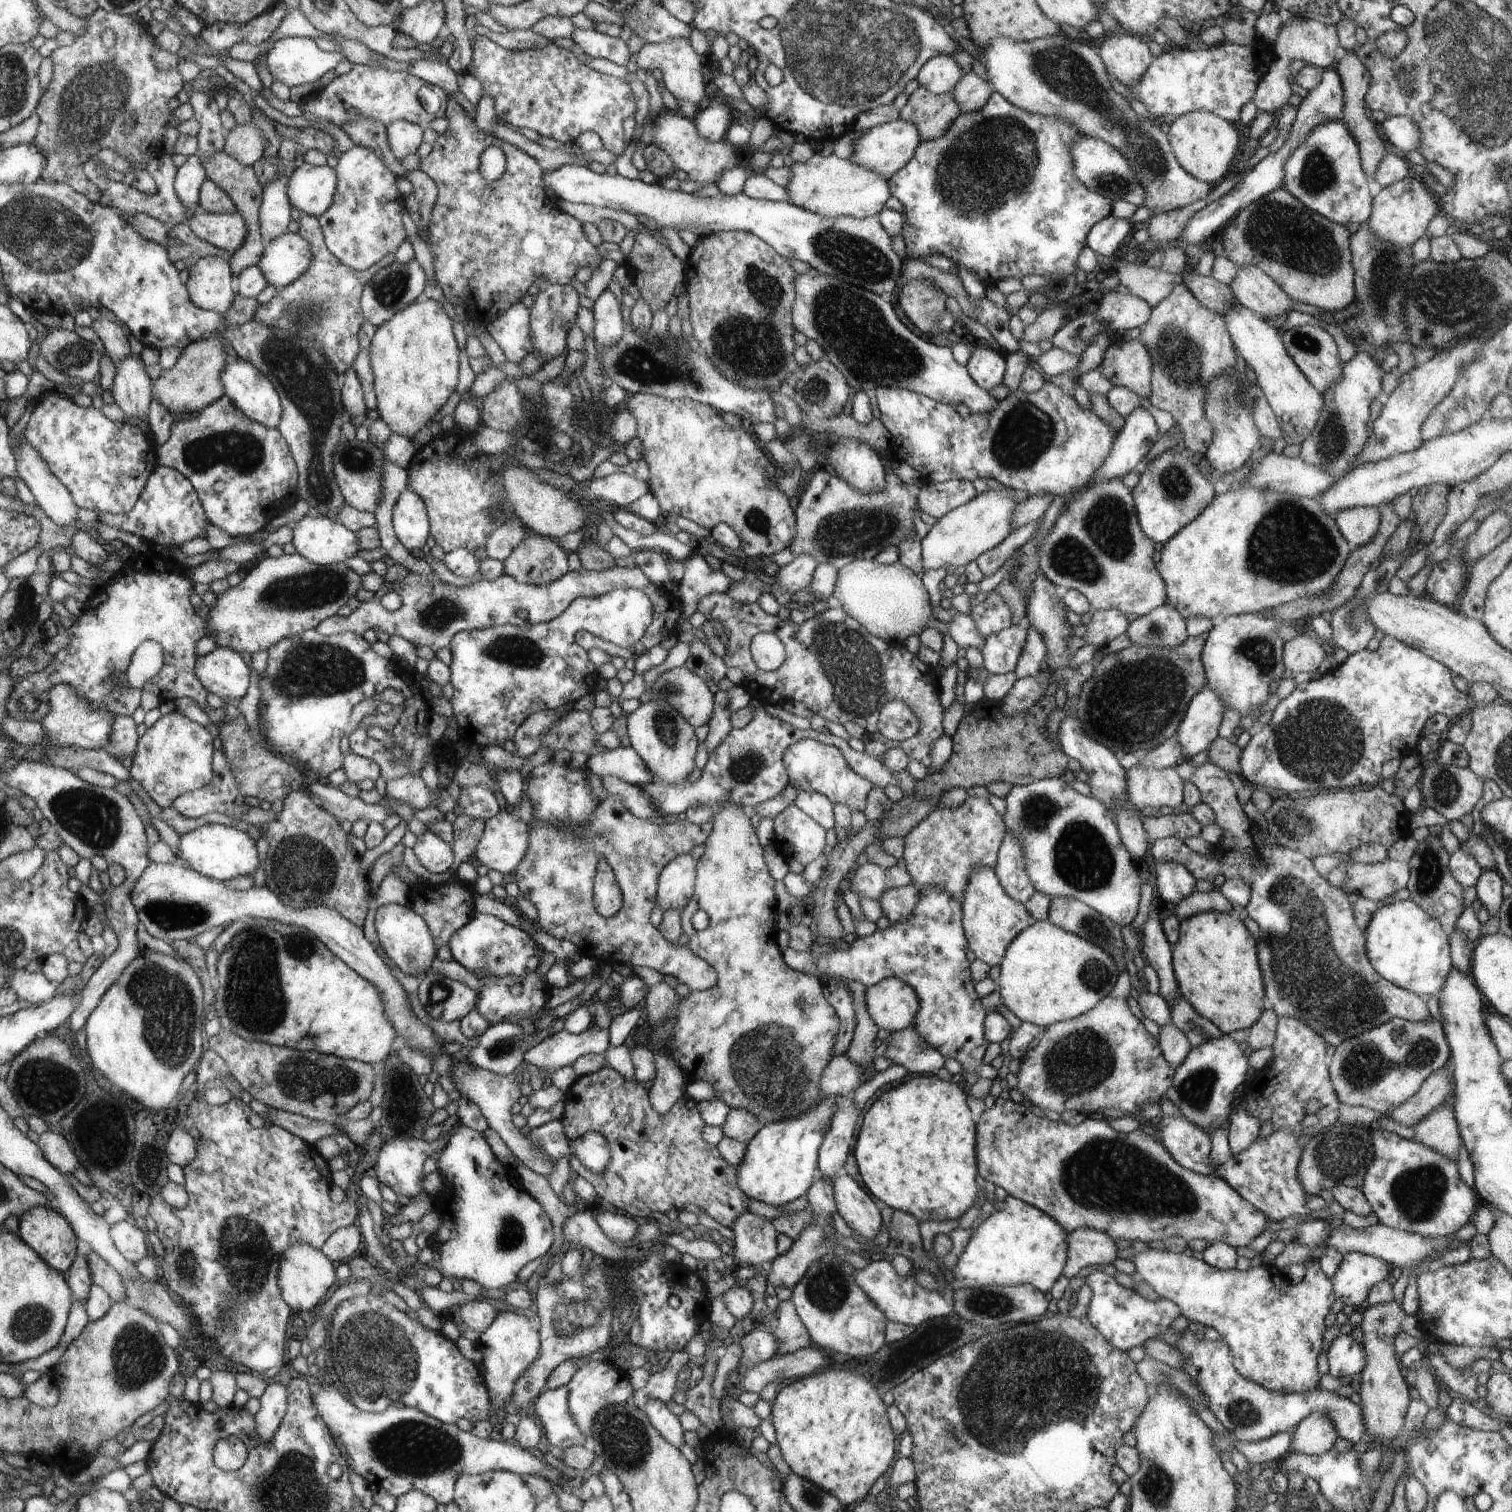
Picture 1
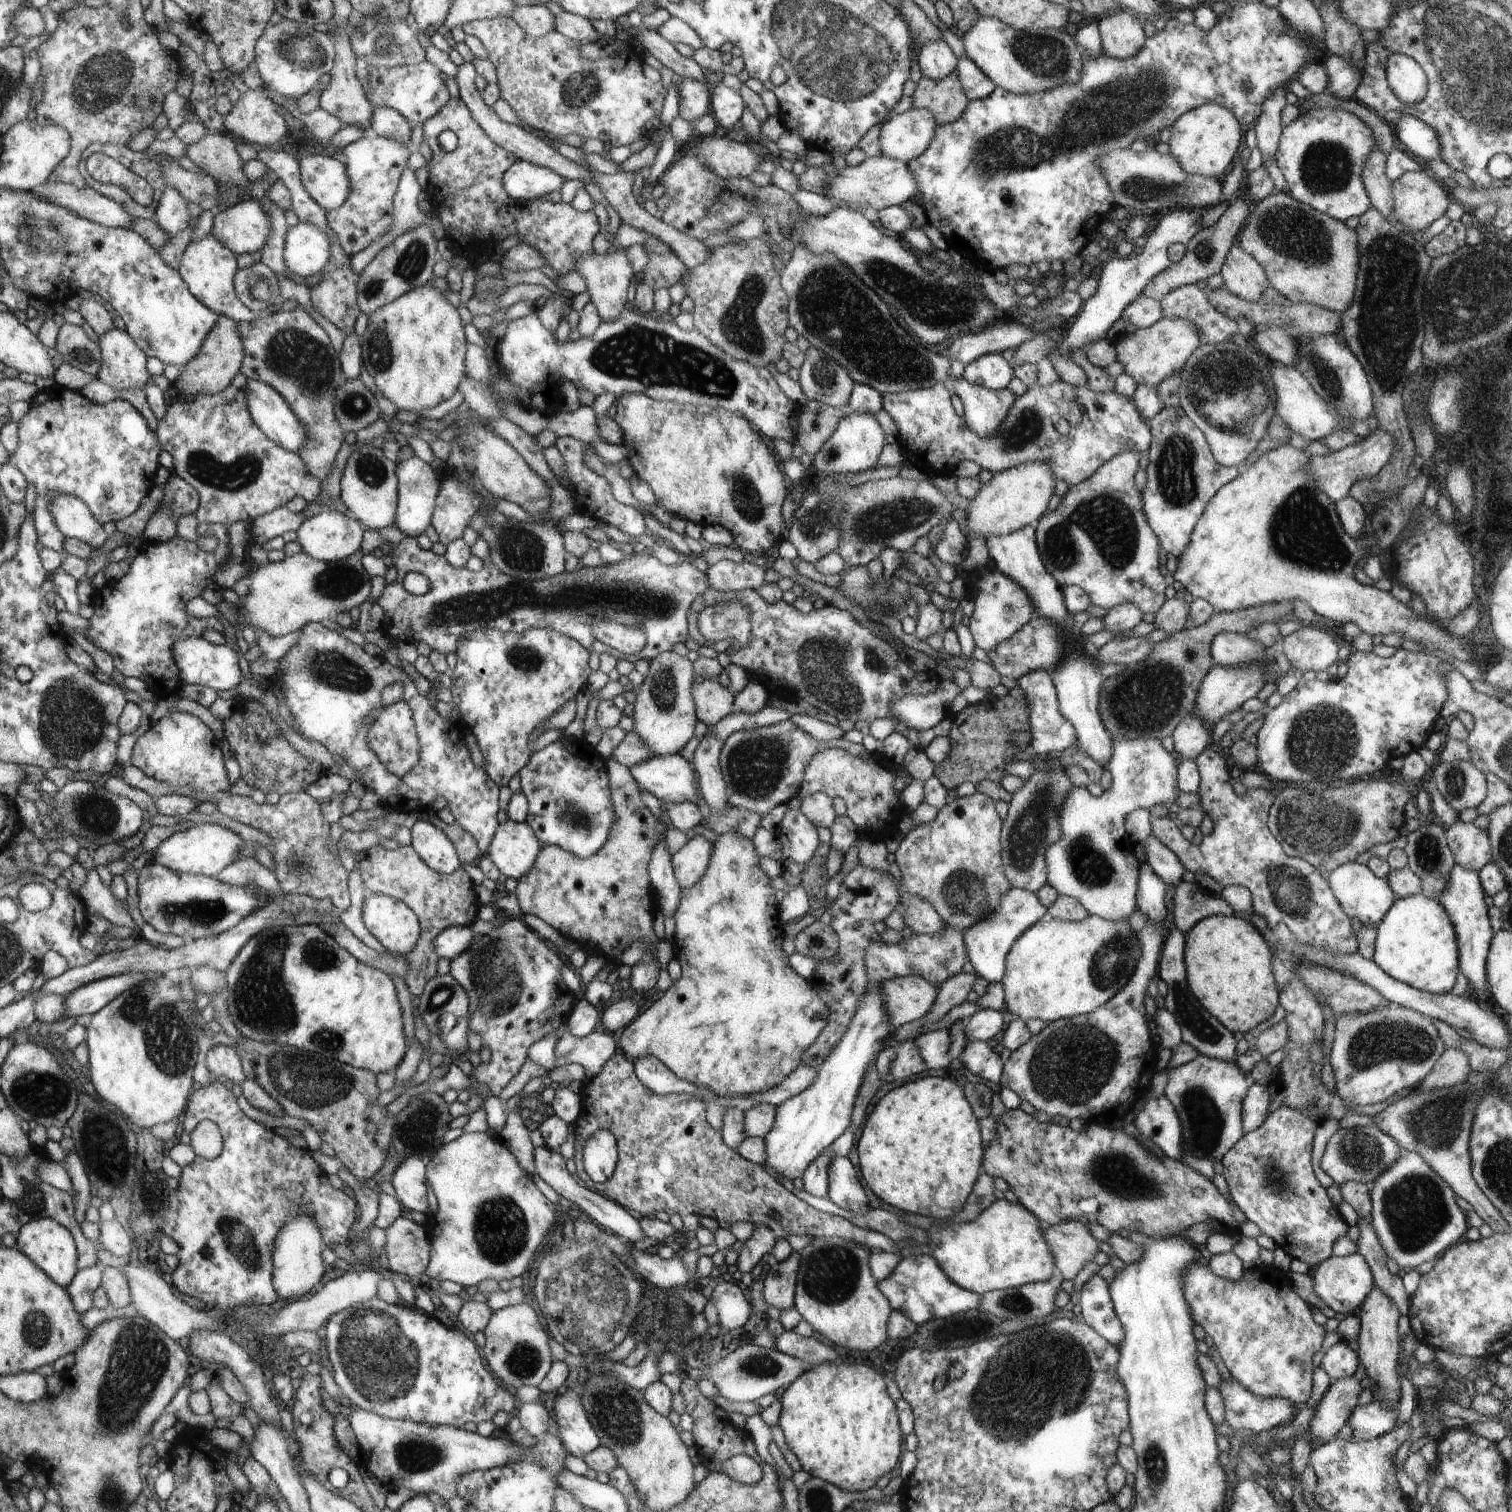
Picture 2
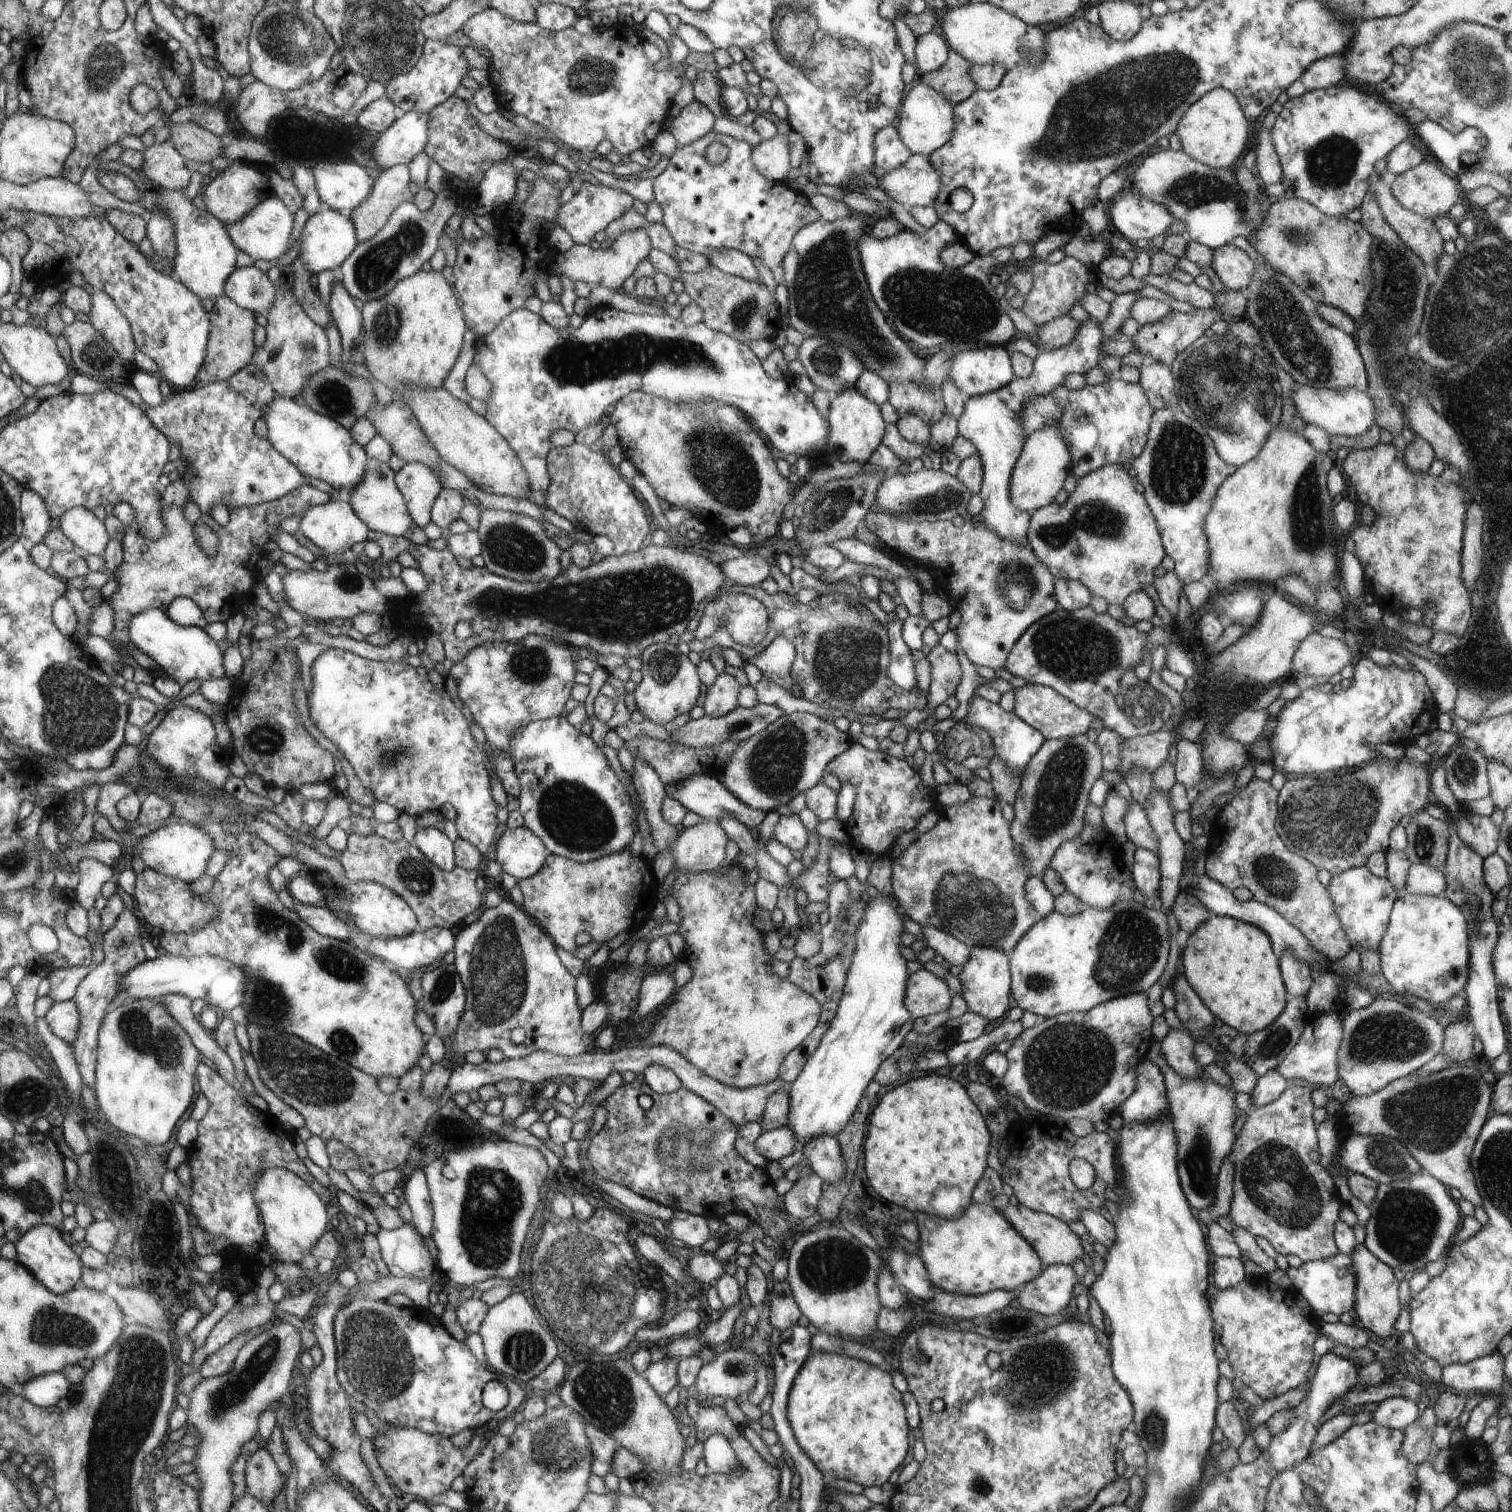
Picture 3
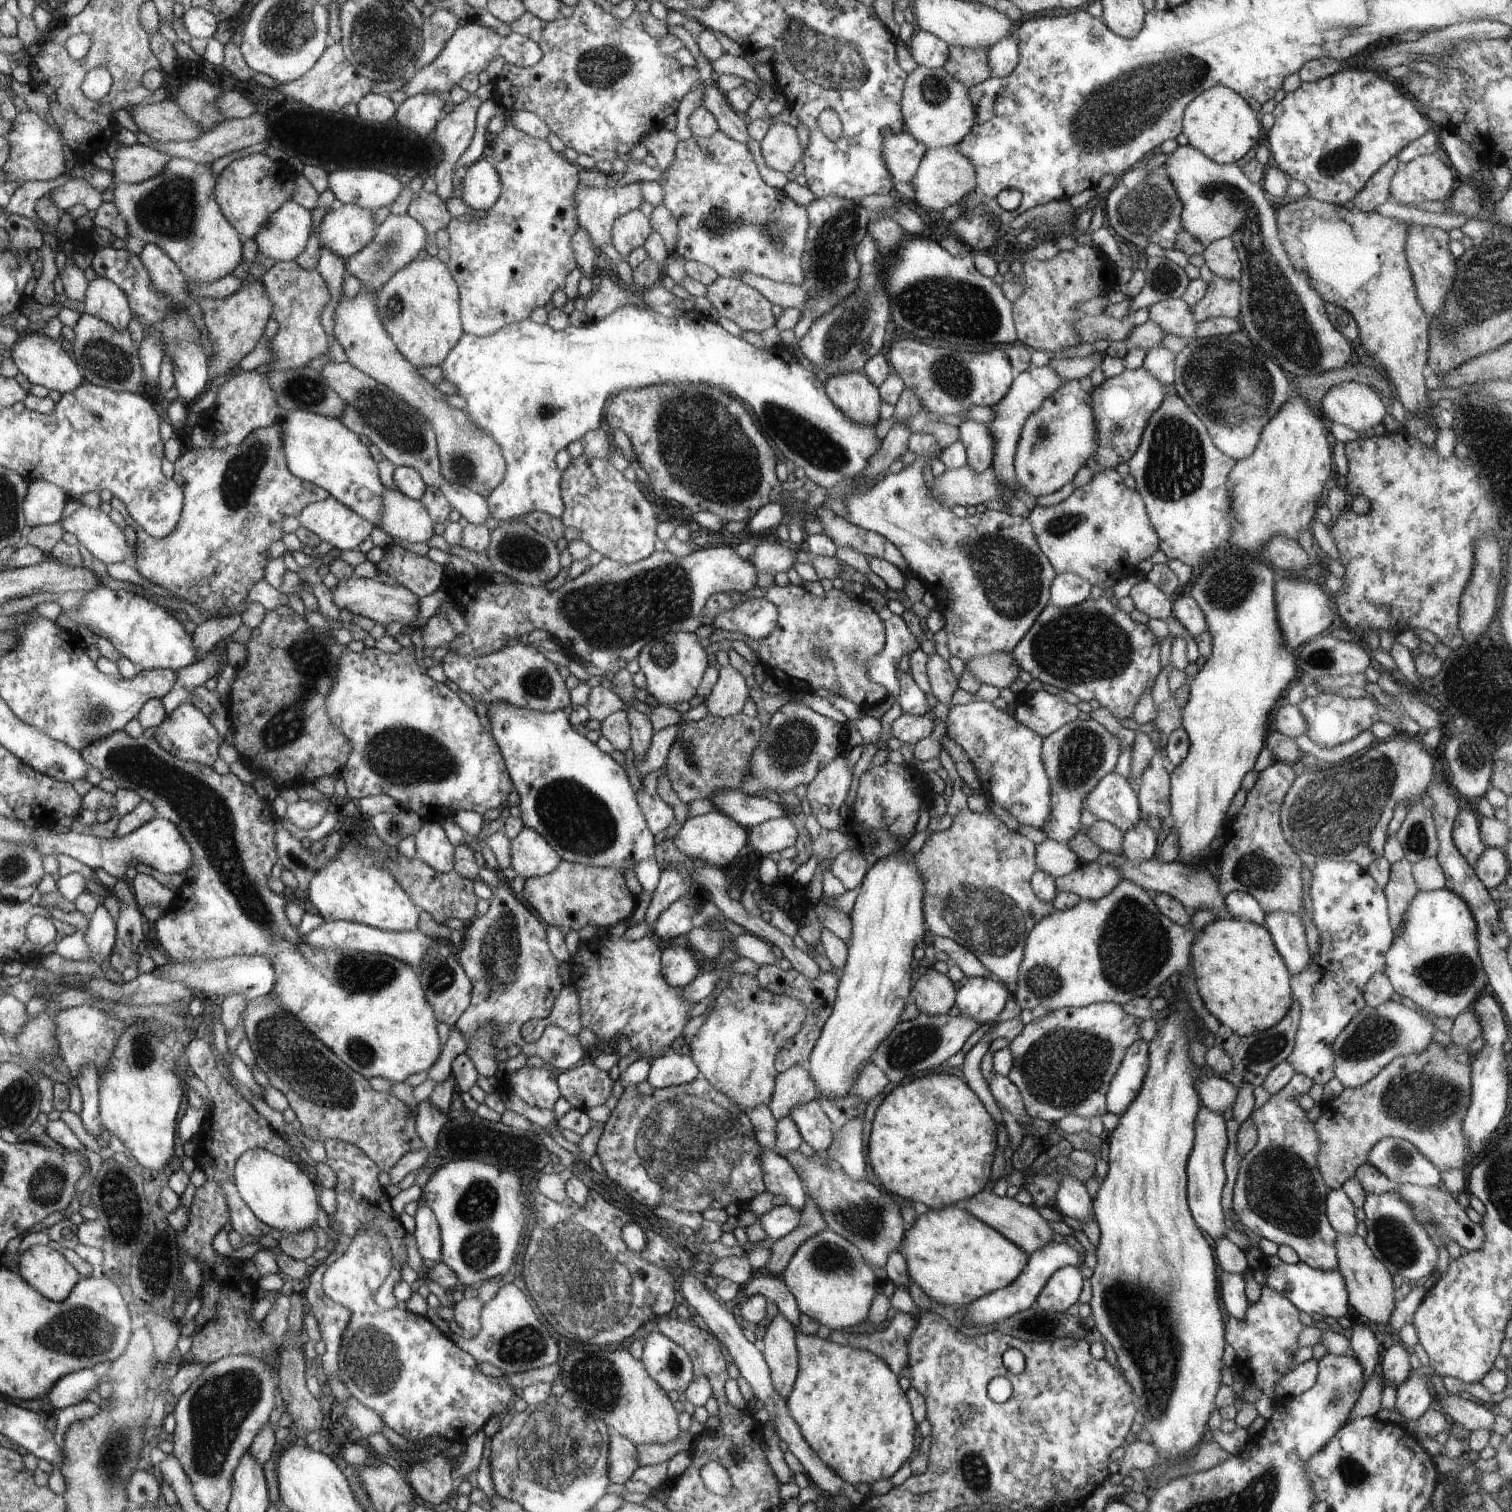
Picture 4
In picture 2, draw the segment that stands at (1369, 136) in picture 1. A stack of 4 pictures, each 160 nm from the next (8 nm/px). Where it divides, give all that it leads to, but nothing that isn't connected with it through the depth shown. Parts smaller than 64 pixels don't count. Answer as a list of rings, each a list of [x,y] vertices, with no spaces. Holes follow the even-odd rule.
[[[1325,1],[1318,9],[1325,24],[1326,53],[1343,58],[1358,69],[1362,69],[1366,65],[1367,55],[1362,31],[1340,16],[1338,5],[1339,1]],[[1376,143],[1369,157],[1366,158],[1361,177],[1372,207],[1380,211],[1391,222],[1393,182],[1385,175],[1386,161],[1384,150]]]

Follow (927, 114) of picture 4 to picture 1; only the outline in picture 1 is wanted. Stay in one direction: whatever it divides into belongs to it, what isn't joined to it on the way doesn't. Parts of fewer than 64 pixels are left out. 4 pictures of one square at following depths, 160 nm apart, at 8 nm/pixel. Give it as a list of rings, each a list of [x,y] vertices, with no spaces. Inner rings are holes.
[[[898,119],[861,133],[858,142],[854,144],[854,154],[850,156],[850,161],[856,162],[858,166],[866,166],[868,170],[878,171],[890,180],[915,157],[915,152],[922,142],[919,127],[915,123]]]

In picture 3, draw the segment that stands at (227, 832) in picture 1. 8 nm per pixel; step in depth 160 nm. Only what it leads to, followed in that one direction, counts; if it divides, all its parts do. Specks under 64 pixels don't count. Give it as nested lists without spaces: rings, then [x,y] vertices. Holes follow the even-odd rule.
[[[192,822],[174,823],[140,838],[140,858],[149,869],[187,883],[193,883],[205,874],[206,866],[216,850],[215,841],[208,831]]]

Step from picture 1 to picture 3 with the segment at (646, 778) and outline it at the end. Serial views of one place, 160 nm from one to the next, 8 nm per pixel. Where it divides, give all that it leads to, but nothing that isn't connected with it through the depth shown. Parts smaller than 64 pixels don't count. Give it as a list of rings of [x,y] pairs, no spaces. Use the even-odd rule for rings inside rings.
[[[691,774],[689,777],[681,781],[672,783],[667,786],[668,796],[674,800],[681,802],[690,812],[698,814],[708,821],[717,821],[726,815],[734,815],[739,818],[749,829],[754,832],[764,820],[767,812],[756,810],[749,807],[746,803],[742,802],[736,795],[733,795],[715,776],[708,776],[703,774]]]

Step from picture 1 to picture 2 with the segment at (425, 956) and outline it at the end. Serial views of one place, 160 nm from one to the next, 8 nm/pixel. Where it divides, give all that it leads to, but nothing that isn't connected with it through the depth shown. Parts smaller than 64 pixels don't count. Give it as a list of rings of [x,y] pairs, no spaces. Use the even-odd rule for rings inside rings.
[[[366,892],[367,898],[363,902],[361,918],[366,928],[378,939],[388,953],[410,956],[416,949],[421,935],[421,926],[416,913],[404,902],[395,898]]]

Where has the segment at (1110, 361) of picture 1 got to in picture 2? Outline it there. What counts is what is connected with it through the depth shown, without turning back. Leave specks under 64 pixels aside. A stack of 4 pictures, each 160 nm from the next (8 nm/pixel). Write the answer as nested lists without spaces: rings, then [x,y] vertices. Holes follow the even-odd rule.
[[[1164,317],[1156,324],[1145,329],[1137,329],[1134,333],[1121,332],[1120,340],[1115,343],[1116,360],[1138,385],[1156,387],[1165,378],[1179,373],[1188,357],[1200,345],[1199,332],[1195,325],[1181,318]]]

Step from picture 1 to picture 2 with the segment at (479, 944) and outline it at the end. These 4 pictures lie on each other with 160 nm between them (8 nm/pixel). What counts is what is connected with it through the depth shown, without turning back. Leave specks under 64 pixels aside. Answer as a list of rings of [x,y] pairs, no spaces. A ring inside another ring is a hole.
[[[466,925],[446,927],[433,942],[433,951],[438,958],[453,961],[460,954],[471,949],[476,934]]]

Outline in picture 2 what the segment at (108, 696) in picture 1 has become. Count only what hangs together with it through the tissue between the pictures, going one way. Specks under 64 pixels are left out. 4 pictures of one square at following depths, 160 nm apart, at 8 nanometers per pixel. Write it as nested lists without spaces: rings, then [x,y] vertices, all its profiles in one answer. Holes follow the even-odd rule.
[[[215,525],[214,528],[217,530],[215,536],[219,543],[212,552],[202,550],[197,542],[186,541],[177,534],[167,542],[148,544],[144,550],[138,552],[127,574],[120,580],[107,579],[103,588],[95,593],[90,604],[92,614],[88,618],[88,629],[84,630],[87,639],[112,656],[118,672],[125,677],[140,678],[159,697],[175,695],[184,683],[180,678],[179,667],[175,663],[175,643],[182,638],[200,637],[208,628],[223,632],[223,624],[216,617],[196,618],[186,612],[188,600],[200,596],[204,587],[213,582],[216,569],[229,555],[229,532],[222,525]]]

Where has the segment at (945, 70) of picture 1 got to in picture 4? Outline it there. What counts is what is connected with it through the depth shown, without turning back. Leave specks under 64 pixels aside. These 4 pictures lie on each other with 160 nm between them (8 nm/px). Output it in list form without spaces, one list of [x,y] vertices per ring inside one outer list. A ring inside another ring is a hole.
[[[921,28],[909,40],[908,49],[914,62],[929,69],[943,68],[949,57],[949,44]]]

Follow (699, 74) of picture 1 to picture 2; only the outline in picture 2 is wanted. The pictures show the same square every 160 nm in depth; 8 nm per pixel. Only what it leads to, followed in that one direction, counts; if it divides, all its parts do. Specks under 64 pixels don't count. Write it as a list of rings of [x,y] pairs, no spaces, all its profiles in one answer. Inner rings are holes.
[[[675,74],[673,82],[678,87],[679,114],[682,118],[694,124],[702,114],[710,113],[711,95],[704,81],[685,79]]]

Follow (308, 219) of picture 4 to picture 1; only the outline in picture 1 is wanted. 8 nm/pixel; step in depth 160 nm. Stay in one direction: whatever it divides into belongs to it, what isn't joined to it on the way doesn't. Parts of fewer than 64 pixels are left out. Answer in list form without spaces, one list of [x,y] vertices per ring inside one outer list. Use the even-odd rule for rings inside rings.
[[[200,210],[187,223],[201,240],[226,252],[239,250],[248,238],[247,220],[240,212],[227,214]]]

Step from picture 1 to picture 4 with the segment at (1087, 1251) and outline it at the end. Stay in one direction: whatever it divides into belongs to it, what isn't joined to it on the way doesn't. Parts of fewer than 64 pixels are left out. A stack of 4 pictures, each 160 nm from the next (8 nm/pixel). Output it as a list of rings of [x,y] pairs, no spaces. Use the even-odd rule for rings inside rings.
[[[986,1188],[969,1198],[965,1207],[969,1210],[969,1213],[972,1213],[977,1219],[985,1222],[993,1229],[998,1230],[1009,1241],[1024,1250],[1027,1255],[1040,1250],[1053,1241],[1055,1232],[1050,1223],[1038,1213],[1038,1210],[1032,1207],[1032,1204],[1025,1205],[1016,1201],[1014,1197],[999,1197],[990,1188]]]

